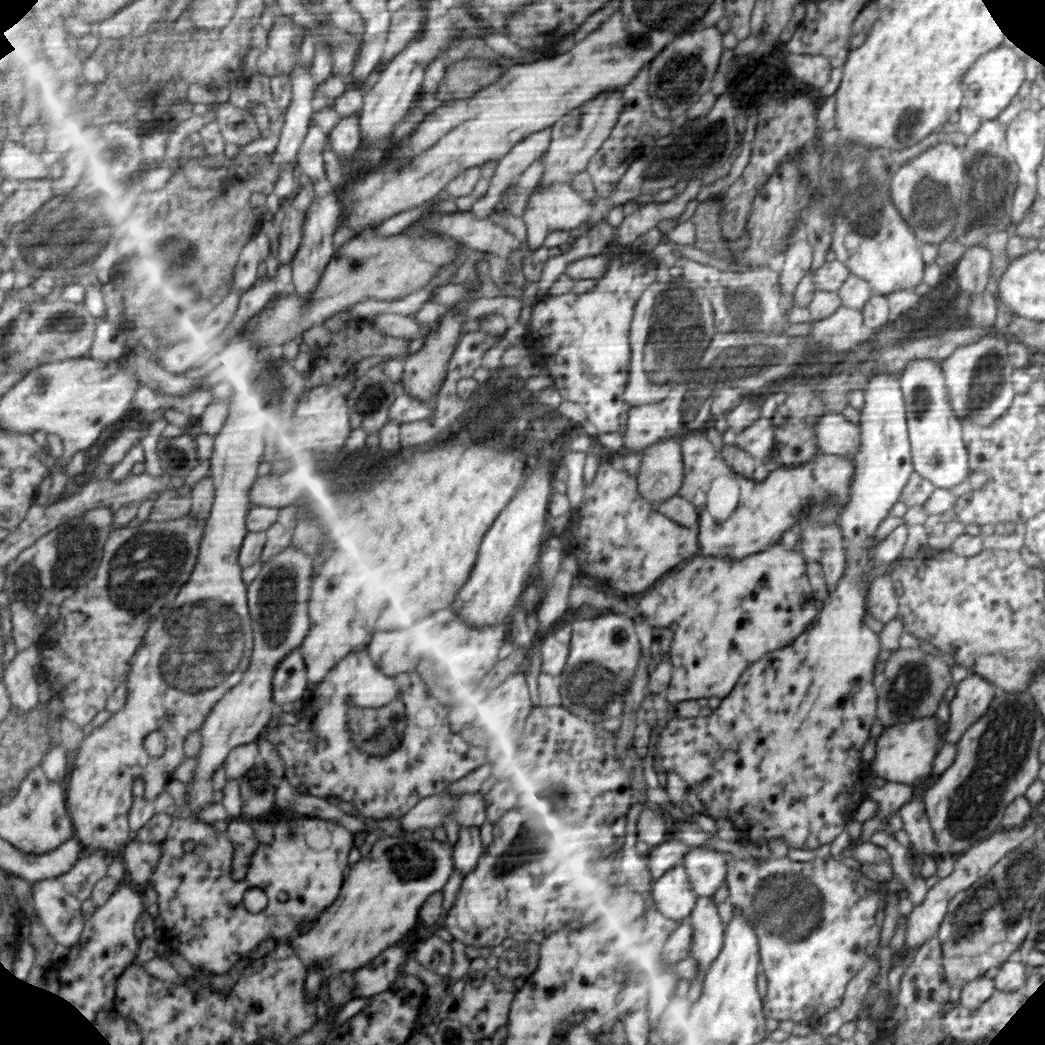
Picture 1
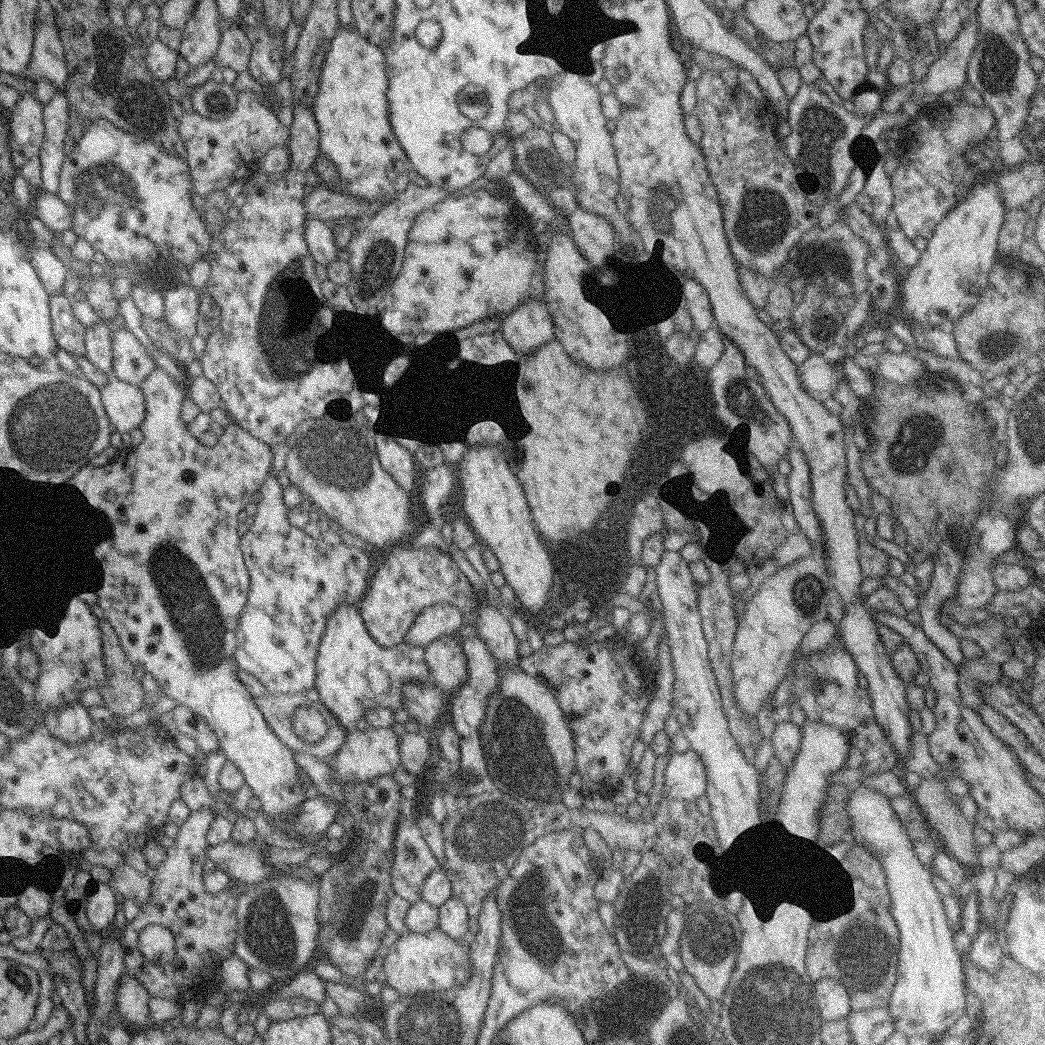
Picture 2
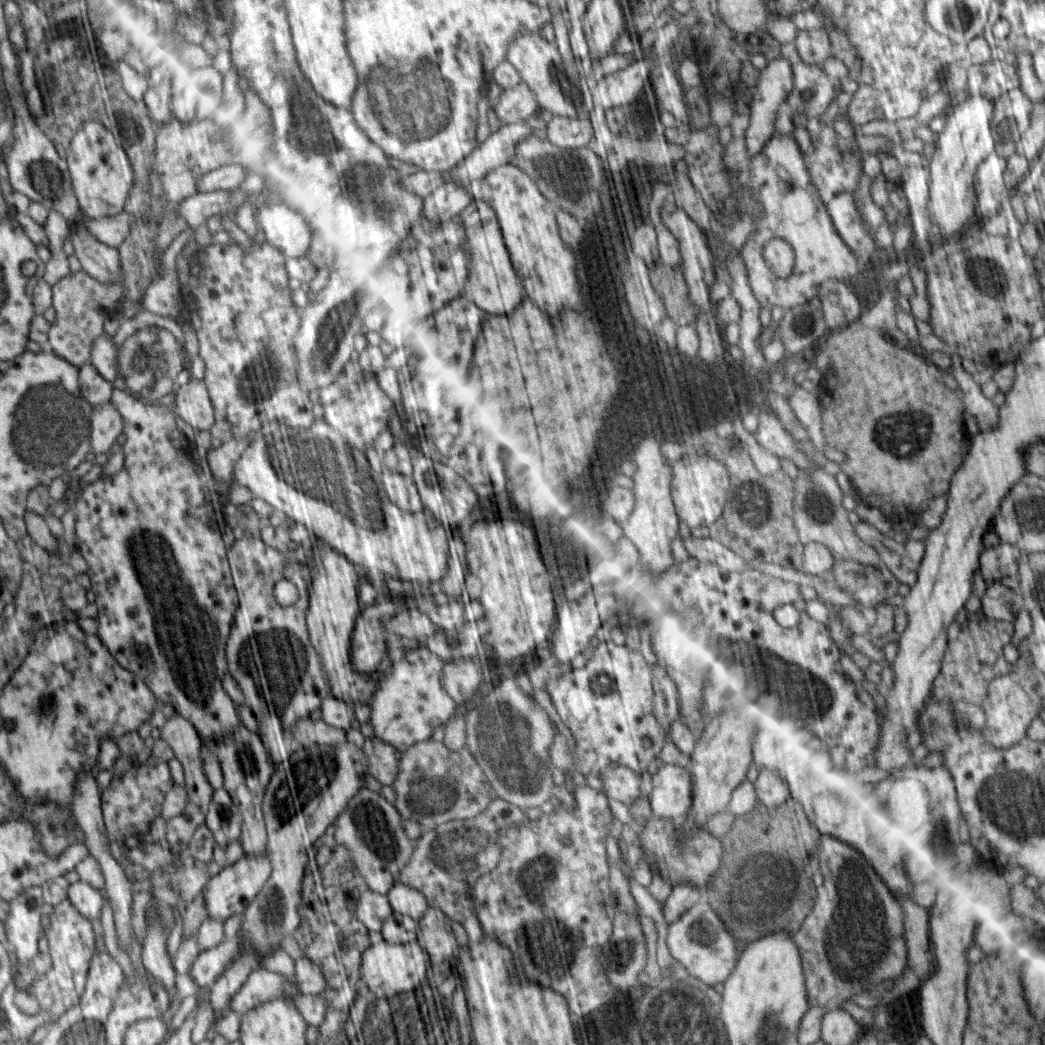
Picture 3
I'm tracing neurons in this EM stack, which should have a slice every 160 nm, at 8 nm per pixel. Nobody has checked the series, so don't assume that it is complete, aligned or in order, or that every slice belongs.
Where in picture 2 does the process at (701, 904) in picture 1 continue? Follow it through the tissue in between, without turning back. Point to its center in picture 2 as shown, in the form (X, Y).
(71, 336)

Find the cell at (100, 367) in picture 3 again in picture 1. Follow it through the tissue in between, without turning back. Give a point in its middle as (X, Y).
(673, 893)

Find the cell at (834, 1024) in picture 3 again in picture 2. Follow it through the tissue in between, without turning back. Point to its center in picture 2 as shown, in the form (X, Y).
(869, 1029)

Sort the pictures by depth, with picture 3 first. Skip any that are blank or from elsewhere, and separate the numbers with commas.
3, 2, 1

